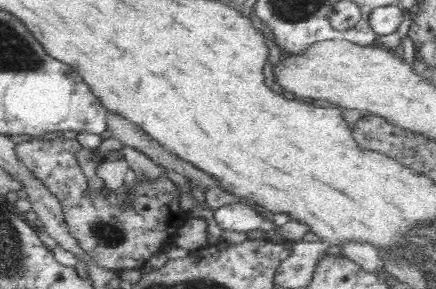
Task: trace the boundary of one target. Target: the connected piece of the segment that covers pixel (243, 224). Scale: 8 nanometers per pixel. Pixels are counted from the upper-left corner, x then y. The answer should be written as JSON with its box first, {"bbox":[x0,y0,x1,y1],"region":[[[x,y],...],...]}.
{"bbox":[213,203,275,232],"region":[[[230,203],[213,211],[217,224],[223,229],[232,231],[254,231],[261,229],[272,232],[275,225],[270,219],[264,219],[256,207],[244,203]]]}

